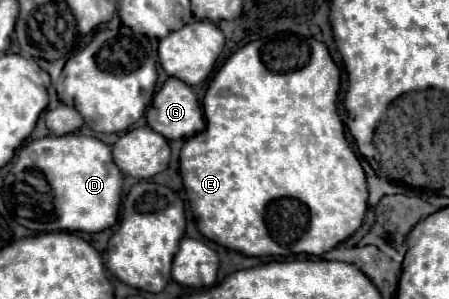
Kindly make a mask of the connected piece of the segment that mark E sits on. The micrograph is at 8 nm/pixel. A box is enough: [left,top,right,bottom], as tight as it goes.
[179,34,367,256]

